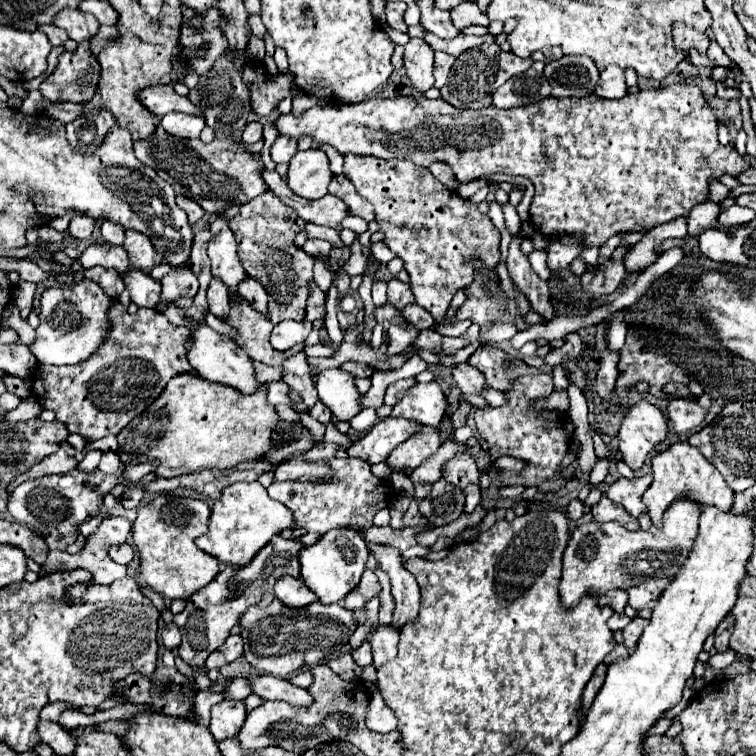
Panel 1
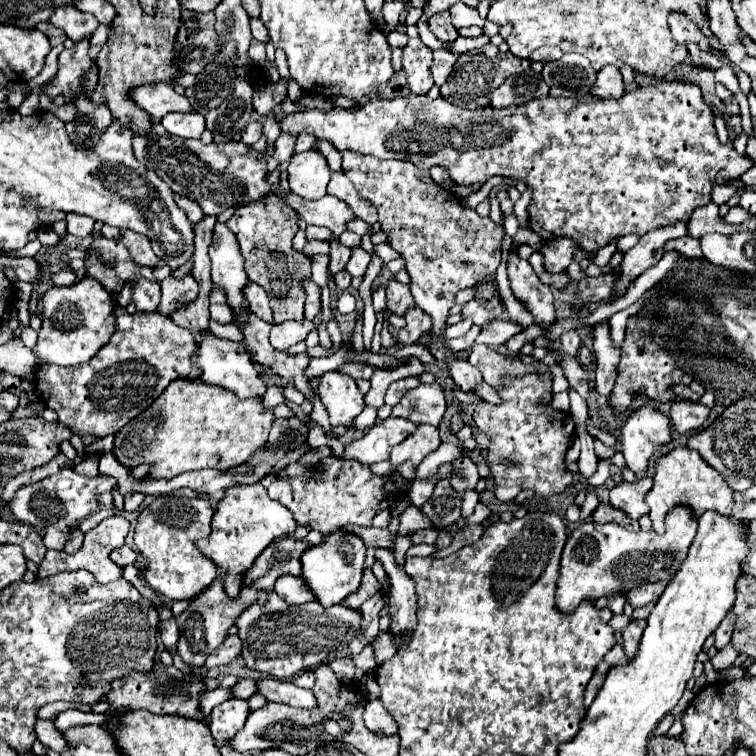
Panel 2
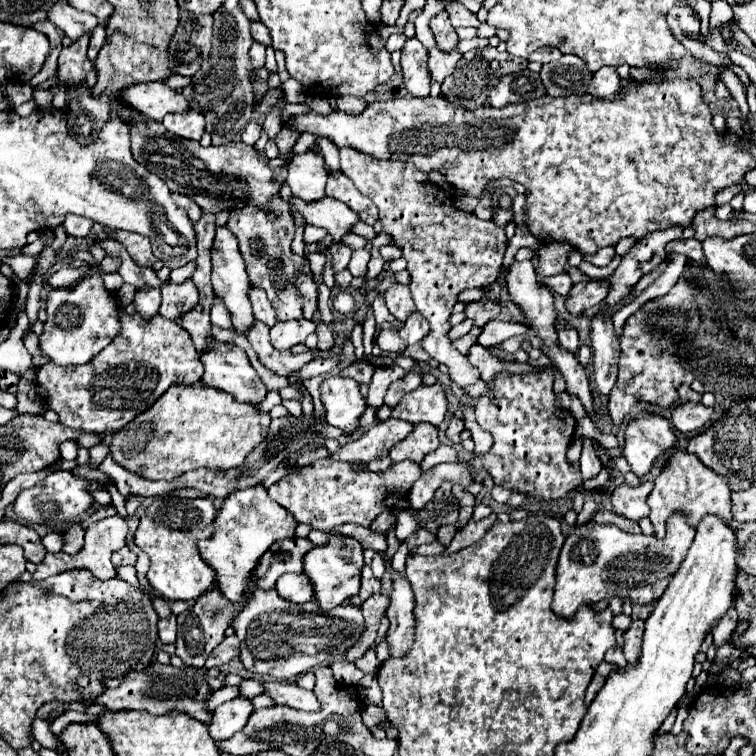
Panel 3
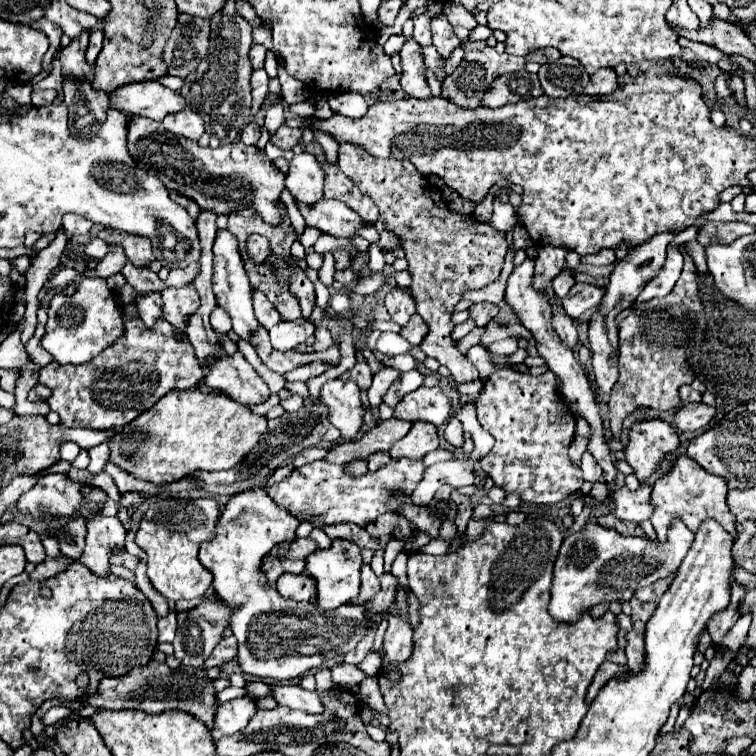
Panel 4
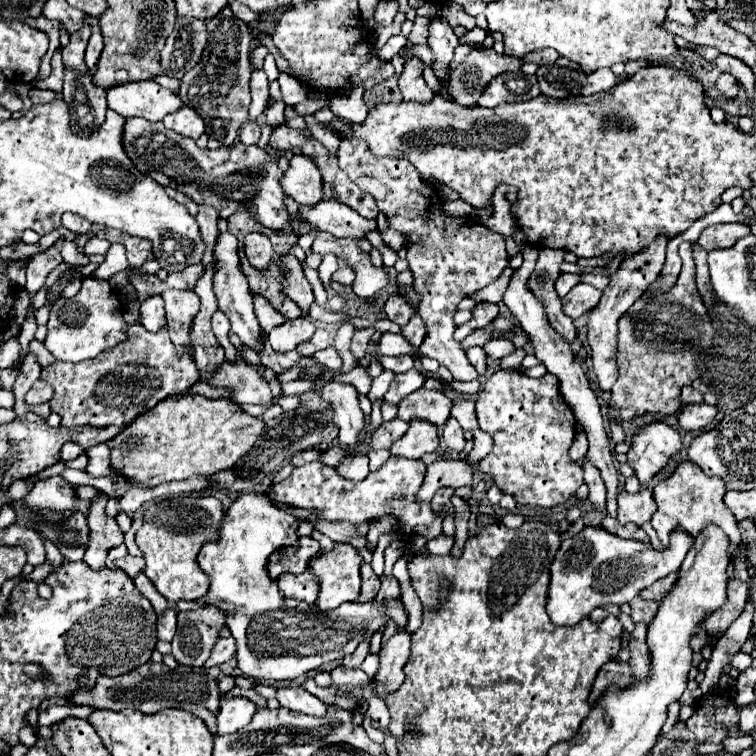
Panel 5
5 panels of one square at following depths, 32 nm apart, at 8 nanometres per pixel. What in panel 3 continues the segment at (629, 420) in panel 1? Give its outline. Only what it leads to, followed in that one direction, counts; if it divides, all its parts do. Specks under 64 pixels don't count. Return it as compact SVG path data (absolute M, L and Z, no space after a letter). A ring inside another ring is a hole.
M642 412L636 420L626 426L626 444L624 444L624 458L628 460L632 472L642 478L650 472L656 458L674 448L676 434L670 422L662 416L654 416Z

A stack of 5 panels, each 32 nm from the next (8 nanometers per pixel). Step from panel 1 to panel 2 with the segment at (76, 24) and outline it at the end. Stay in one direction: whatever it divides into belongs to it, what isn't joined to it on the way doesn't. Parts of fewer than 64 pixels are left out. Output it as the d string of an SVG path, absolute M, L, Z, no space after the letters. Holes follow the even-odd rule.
M68 4L56 8L56 12L50 16L50 22L62 28L72 42L80 42L84 36L90 36L98 28L98 20L92 14L80 12L74 6L68 8Z

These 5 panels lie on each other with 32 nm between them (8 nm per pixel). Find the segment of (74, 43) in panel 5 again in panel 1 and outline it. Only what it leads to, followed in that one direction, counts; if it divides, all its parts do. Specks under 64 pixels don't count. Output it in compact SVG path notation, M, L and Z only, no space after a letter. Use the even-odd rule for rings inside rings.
M78 44L74 52L64 50L58 58L56 72L40 84L44 98L56 100L90 100L98 86L100 66L90 54L88 44Z

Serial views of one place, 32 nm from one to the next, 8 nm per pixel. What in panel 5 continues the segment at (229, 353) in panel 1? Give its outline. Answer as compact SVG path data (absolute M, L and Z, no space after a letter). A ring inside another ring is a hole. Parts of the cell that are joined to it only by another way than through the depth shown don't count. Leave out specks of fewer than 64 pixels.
M240 358L236 360L236 364L224 362L214 372L214 378L210 380L210 384L232 390L234 402L260 404L264 408L270 408L274 404L270 386L264 382L264 378L252 366L244 364Z

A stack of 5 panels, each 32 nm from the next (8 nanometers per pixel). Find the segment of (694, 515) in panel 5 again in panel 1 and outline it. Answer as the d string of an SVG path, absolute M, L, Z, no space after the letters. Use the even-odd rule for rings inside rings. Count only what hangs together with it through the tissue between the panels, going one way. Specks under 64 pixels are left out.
M688 442L672 444L666 452L654 456L652 474L654 474L654 482L644 492L644 504L648 506L648 516L656 528L662 528L664 512L680 496L686 496L686 498L690 498L698 504L704 504L704 506L716 506L724 512L728 512L732 508L734 492L728 488L722 474L700 454L700 450L690 446Z

